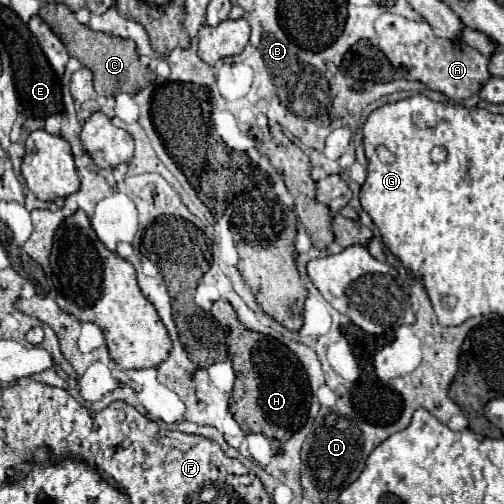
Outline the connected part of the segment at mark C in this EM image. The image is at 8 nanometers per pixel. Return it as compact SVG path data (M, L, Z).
M49 3L49 7L43 7L39 11L39 15L47 21L47 25L65 43L69 55L75 57L75 59L79 59L87 69L93 71L95 91L103 93L105 97L117 95L121 91L129 93L129 95L135 95L143 87L147 87L149 83L155 81L155 73L149 67L141 65L135 41L131 41L131 39L119 39L119 37L113 37L113 35L107 35L107 33L91 31L87 25L81 25L75 19L73 11L69 7L65 7L65 5L57 7L55 3Z

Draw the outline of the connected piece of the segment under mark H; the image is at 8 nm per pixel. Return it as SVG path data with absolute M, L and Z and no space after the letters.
M235 323L229 333L229 353L233 357L235 387L229 411L245 433L263 433L269 439L287 441L307 421L311 389L295 353L273 337L245 329Z

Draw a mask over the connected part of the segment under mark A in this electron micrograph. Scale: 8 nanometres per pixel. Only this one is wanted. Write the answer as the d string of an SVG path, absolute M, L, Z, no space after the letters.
M383 13L375 27L379 27L379 49L391 61L395 71L411 81L421 81L433 91L441 91L451 101L469 99L479 91L479 85L485 85L491 79L489 73L489 59L467 47L461 41L445 41L433 35L429 23L409 21L395 13Z

